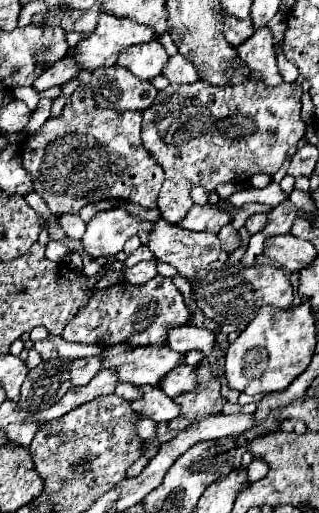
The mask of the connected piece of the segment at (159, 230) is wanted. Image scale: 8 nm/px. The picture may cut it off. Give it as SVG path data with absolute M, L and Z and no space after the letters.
M159 217L153 223L147 247L151 249L151 253L159 261L165 261L165 263L173 265L185 279L193 279L199 269L207 267L211 261L217 261L217 257L221 253L221 243L219 243L217 235L211 235L211 233L193 233L193 231L181 229L177 225L171 225L169 221L163 221L163 217Z

